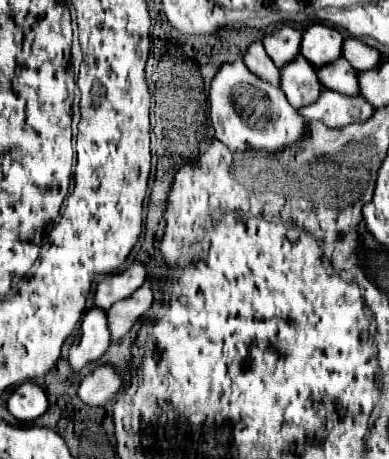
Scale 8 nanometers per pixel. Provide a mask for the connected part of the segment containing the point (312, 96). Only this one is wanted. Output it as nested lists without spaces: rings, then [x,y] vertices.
[[[296,56],[296,60],[284,66],[280,88],[284,88],[284,94],[294,108],[304,108],[316,102],[320,90],[324,90],[322,82],[316,76],[314,66],[308,64],[304,56]]]

